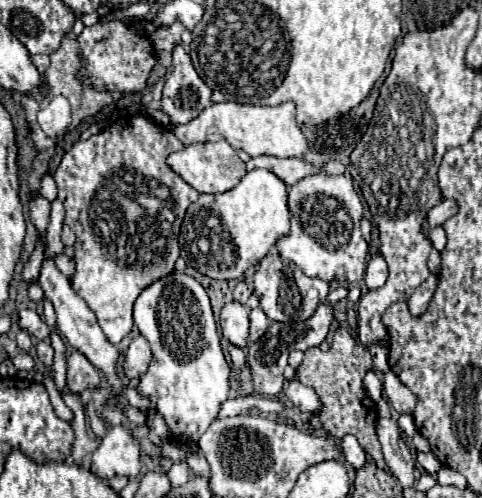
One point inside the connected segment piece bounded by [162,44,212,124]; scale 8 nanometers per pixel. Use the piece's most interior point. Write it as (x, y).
(185, 95)

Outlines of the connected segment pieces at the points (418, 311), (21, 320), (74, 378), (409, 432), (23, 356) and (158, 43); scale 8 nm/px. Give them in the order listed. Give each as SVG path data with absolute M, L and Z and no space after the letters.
M430 274L430 278L414 290L414 294L408 300L408 308L410 308L412 316L422 316L428 310L428 304L436 292L436 284L438 284L438 278L434 274Z
M22 310L20 314L18 314L18 324L20 324L20 328L24 328L24 330L28 330L32 336L36 336L38 340L44 340L46 336L48 336L48 326L46 326L46 322L42 322L42 318L36 314L36 312L32 312L32 310Z
M72 350L68 356L68 388L74 394L84 392L86 388L96 388L100 382L98 368L92 366L92 362L78 350Z
M410 414L400 416L400 418L398 418L398 426L400 426L400 430L402 430L408 438L412 438L412 436L416 434L416 426L414 426L414 420L412 420Z
M18 352L16 356L12 356L12 364L16 366L16 370L32 370L34 368L34 360L26 352Z
M178 22L172 24L172 26L168 26L168 28L158 28L158 30L150 36L154 50L156 50L156 52L162 52L162 50L170 52L172 46L180 42L180 34L184 31L185 28L182 28L182 24L178 24Z

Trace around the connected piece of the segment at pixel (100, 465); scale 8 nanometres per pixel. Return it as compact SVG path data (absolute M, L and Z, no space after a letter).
M112 426L92 454L92 472L104 480L114 474L134 478L140 472L140 444L126 426Z

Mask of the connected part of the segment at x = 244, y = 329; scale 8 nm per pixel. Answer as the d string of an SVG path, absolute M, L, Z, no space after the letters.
M228 302L222 306L220 314L220 328L222 336L234 344L244 348L248 342L248 314L250 308L240 304L240 302Z

